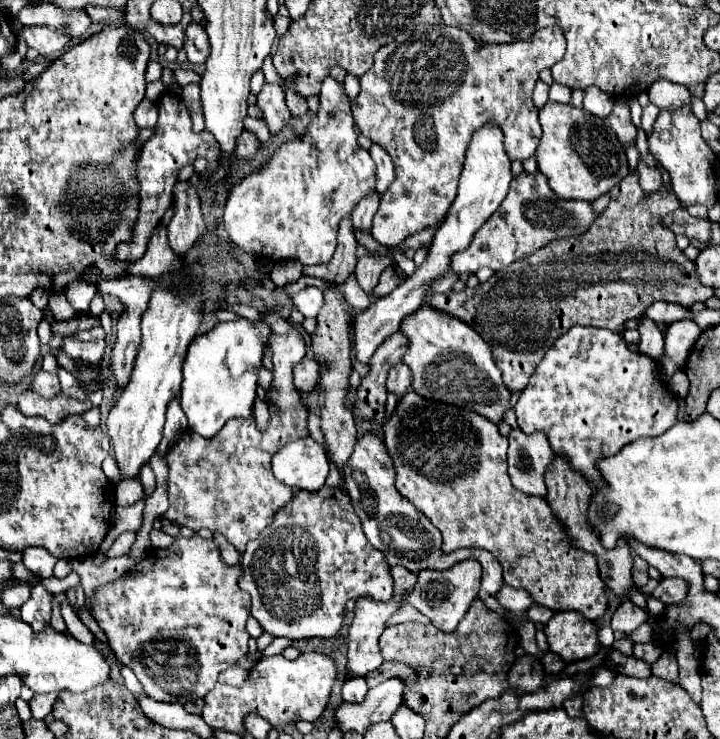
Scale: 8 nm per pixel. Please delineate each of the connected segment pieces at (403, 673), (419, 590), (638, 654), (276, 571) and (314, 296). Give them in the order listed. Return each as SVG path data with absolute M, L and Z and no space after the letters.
M384 661L382 665L366 676L367 685L373 688L391 677L398 676L405 683L416 684L418 678L411 668L402 662Z
M476 559L460 561L446 571L420 571L416 589L414 593L408 595L406 603L414 605L422 615L426 615L436 629L450 633L456 629L456 625L466 615L470 603L476 599L480 591L480 577L482 577L482 567Z
M638 643L632 649L632 655L636 659L646 661L646 663L654 663L660 657L660 653L662 653L662 649L658 645L654 645L654 643Z
M322 487L316 493L298 491L286 509L276 513L272 525L268 525L256 541L246 545L246 551L242 553L242 571L244 575L238 585L252 595L252 617L256 617L266 633L290 641L336 637L344 623L344 609L350 599L356 601L366 597L386 603L394 595L390 565L386 563L384 553L366 541L350 497L340 487Z
M306 287L300 293L292 295L292 305L298 309L304 317L316 317L320 307L324 305L322 291L318 287Z

